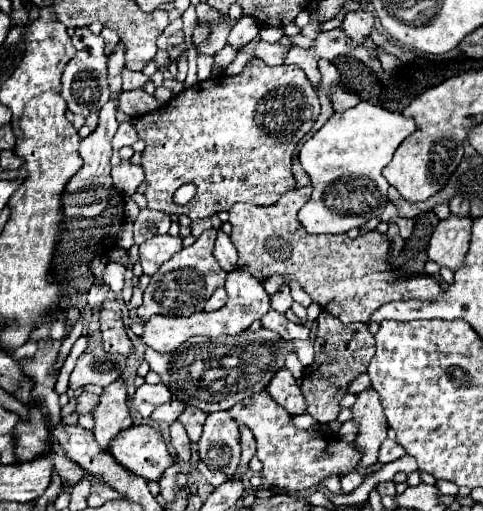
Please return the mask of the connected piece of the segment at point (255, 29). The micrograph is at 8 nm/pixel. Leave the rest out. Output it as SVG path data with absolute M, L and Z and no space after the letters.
M241 16L241 18L237 20L237 24L233 26L227 42L229 42L235 50L239 50L243 44L255 40L257 34L259 34L259 30L261 30L261 26L259 26L259 22L257 22L255 18L251 18L251 16Z

